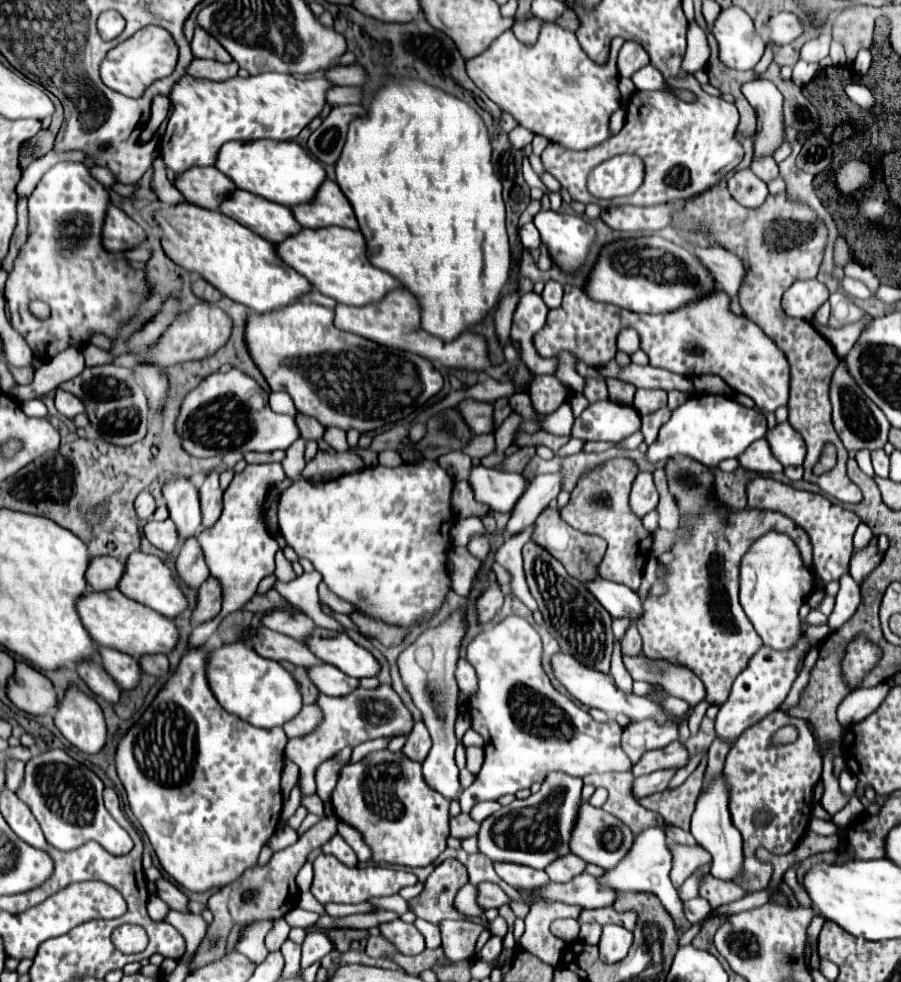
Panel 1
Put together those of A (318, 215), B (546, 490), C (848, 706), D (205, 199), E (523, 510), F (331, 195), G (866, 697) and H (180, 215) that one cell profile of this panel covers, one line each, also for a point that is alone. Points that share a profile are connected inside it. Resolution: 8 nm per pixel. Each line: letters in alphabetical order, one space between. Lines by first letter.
A F
B E
C G
D
H

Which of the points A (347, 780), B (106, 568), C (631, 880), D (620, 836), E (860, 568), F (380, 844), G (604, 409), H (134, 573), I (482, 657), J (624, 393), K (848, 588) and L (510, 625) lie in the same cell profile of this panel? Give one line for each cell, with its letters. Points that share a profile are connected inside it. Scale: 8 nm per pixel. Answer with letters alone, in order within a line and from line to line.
A F
B
C
D
E
G
H
I L
J
K

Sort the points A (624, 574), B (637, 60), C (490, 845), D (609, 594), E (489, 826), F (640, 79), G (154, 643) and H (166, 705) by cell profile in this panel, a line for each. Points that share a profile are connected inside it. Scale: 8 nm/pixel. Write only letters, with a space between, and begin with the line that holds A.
A
B
C E
D
F
G
H

